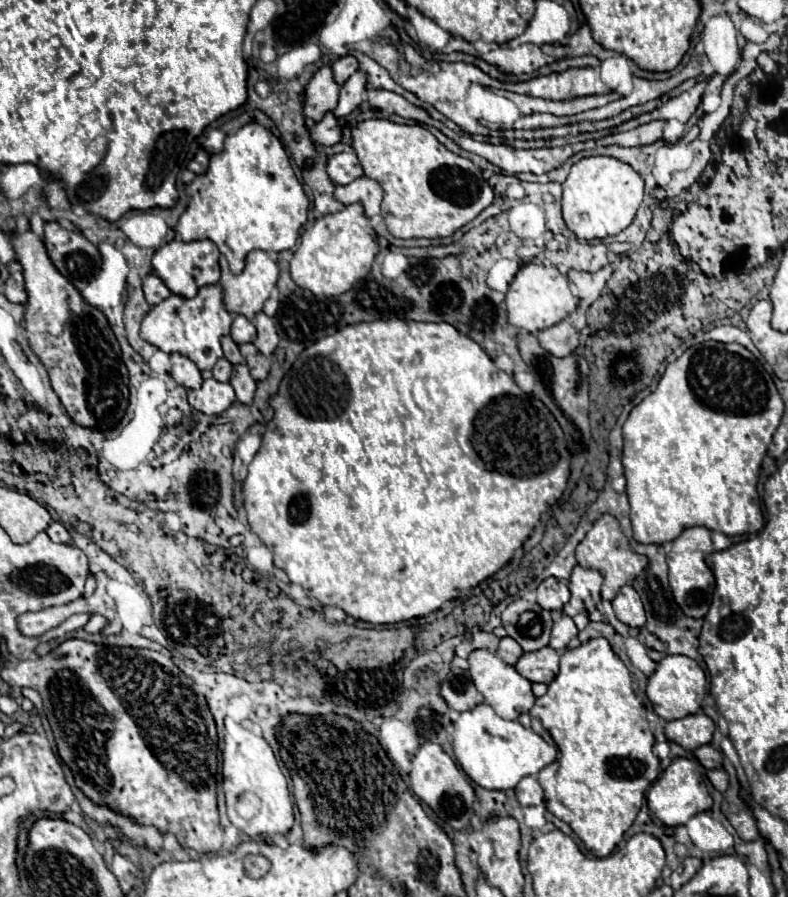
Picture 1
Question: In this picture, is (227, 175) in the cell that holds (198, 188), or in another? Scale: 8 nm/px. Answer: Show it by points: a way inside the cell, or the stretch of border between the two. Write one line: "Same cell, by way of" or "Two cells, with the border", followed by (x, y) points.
Same cell, by way of (210, 191)

